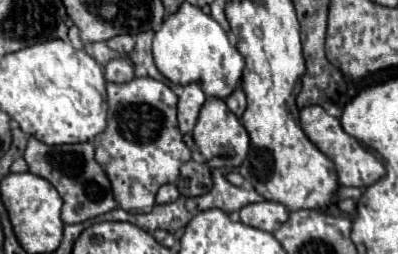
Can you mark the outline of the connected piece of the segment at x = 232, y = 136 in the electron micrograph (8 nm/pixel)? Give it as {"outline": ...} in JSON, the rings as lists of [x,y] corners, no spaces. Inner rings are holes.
{"outline":[[[213,96],[205,100],[205,106],[199,112],[199,120],[193,128],[193,140],[211,168],[239,166],[245,160],[247,150],[249,150],[249,134],[243,122],[227,108],[225,100],[213,98]]]}

